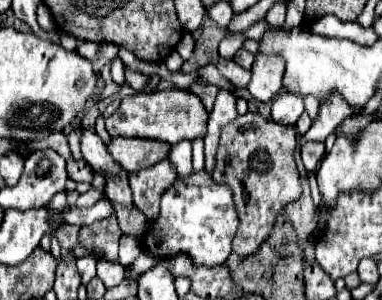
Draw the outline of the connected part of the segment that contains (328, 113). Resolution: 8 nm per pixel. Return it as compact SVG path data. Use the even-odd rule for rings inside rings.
M332 92L332 96L328 100L320 102L320 112L312 120L310 130L304 136L300 136L300 144L304 144L306 140L324 142L344 118L356 116L362 110L364 110L364 106L352 106L350 102L344 100L344 96L340 96L338 92Z

